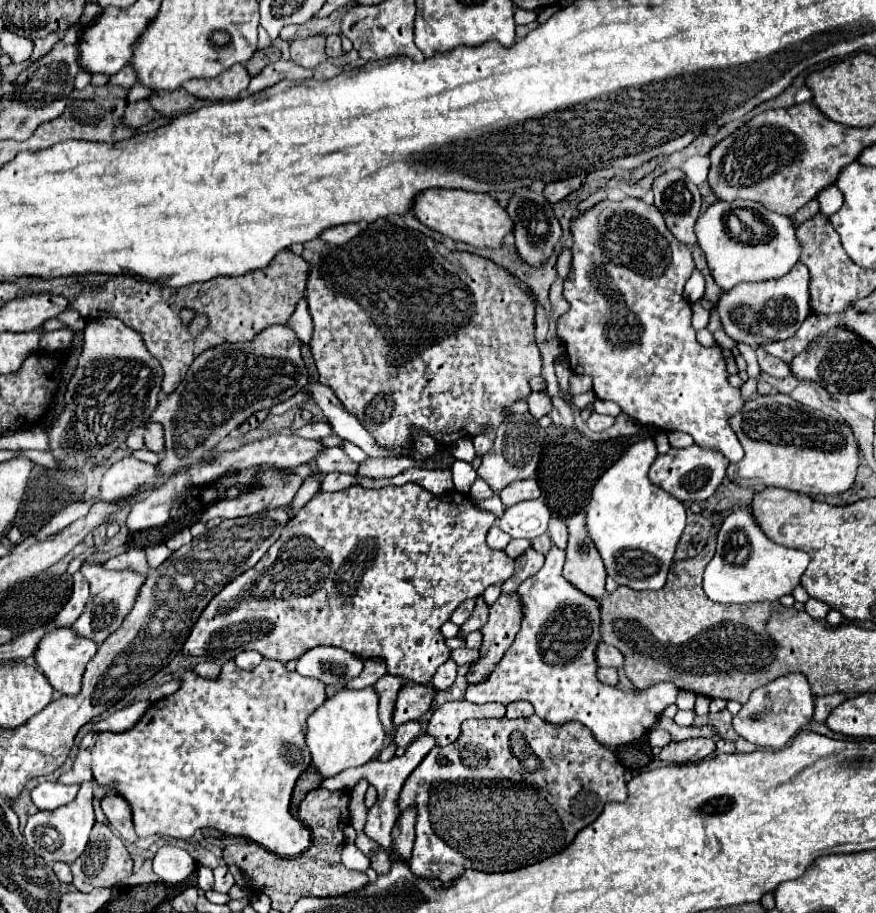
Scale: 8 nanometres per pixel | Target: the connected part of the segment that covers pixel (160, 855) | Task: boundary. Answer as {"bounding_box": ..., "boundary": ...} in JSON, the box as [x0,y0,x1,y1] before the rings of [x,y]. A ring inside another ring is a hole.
{"bounding_box":[153,847,195,883],"boundary":[[[161,847],[153,859],[153,871],[165,883],[183,883],[195,869],[195,859],[181,847]]]}

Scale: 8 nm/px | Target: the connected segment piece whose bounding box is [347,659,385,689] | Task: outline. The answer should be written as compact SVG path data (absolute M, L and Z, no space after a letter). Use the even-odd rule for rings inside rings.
M367 659L361 675L347 681L347 687L363 689L363 687L369 687L369 685L375 685L383 675L385 675L385 663L381 659Z

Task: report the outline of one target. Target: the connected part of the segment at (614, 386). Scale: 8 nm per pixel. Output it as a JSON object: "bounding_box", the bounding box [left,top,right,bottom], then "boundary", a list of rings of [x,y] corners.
{"bounding_box":[557,199,745,463],"boundary":[[[623,199],[623,201],[601,201],[599,205],[591,207],[589,211],[585,211],[579,219],[571,221],[571,231],[573,231],[573,263],[571,263],[571,273],[565,279],[563,285],[563,297],[567,299],[567,303],[571,305],[569,311],[557,321],[557,335],[565,341],[565,349],[569,355],[569,365],[575,373],[579,373],[579,369],[587,375],[591,375],[593,379],[593,391],[599,399],[603,401],[613,401],[621,407],[623,413],[627,413],[629,417],[633,417],[635,421],[643,423],[643,425],[655,425],[663,431],[683,431],[689,433],[697,445],[701,447],[711,447],[711,449],[719,449],[731,463],[737,463],[739,459],[743,459],[743,447],[735,435],[735,431],[731,431],[729,425],[729,417],[735,415],[735,411],[743,409],[745,397],[741,395],[741,391],[737,387],[733,387],[729,383],[729,373],[725,369],[725,357],[719,345],[713,347],[705,347],[695,339],[695,329],[691,325],[691,303],[687,299],[683,299],[683,285],[687,283],[687,279],[691,277],[691,273],[695,271],[695,263],[693,263],[693,255],[691,249],[687,245],[681,245],[671,231],[665,227],[663,215],[653,207],[653,205],[645,205],[639,199]]]}

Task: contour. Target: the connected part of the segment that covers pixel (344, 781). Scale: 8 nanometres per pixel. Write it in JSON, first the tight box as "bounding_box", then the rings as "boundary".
{"bounding_box":[323,733,435,853],"boundary":[[[425,733],[425,735],[421,735],[417,741],[413,741],[413,743],[407,747],[405,755],[393,757],[393,759],[387,761],[387,763],[371,761],[371,763],[367,763],[367,765],[345,769],[345,771],[341,771],[339,775],[329,777],[329,779],[323,783],[323,787],[331,789],[331,791],[351,791],[351,789],[364,778],[367,779],[371,785],[375,785],[375,787],[377,787],[378,800],[368,812],[363,833],[365,833],[369,839],[373,839],[375,843],[379,843],[385,851],[391,853],[391,831],[393,831],[393,827],[395,827],[395,823],[397,823],[397,817],[399,817],[399,813],[401,813],[401,811],[399,811],[399,791],[403,789],[403,783],[407,781],[407,775],[411,775],[411,771],[415,771],[415,767],[427,757],[427,753],[433,749],[433,745],[435,745],[435,739]]]}

